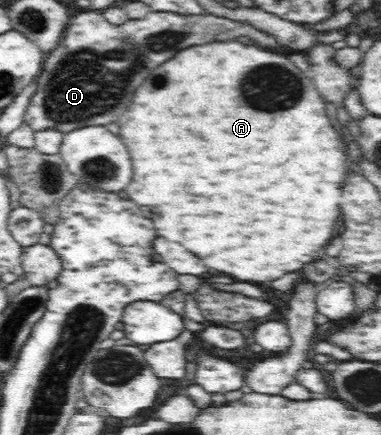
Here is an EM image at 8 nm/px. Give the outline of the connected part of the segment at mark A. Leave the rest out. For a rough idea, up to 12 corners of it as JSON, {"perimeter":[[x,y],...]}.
{"perimeter":[[185,48],[117,118],[157,236],[301,270],[347,146],[311,75]]}

